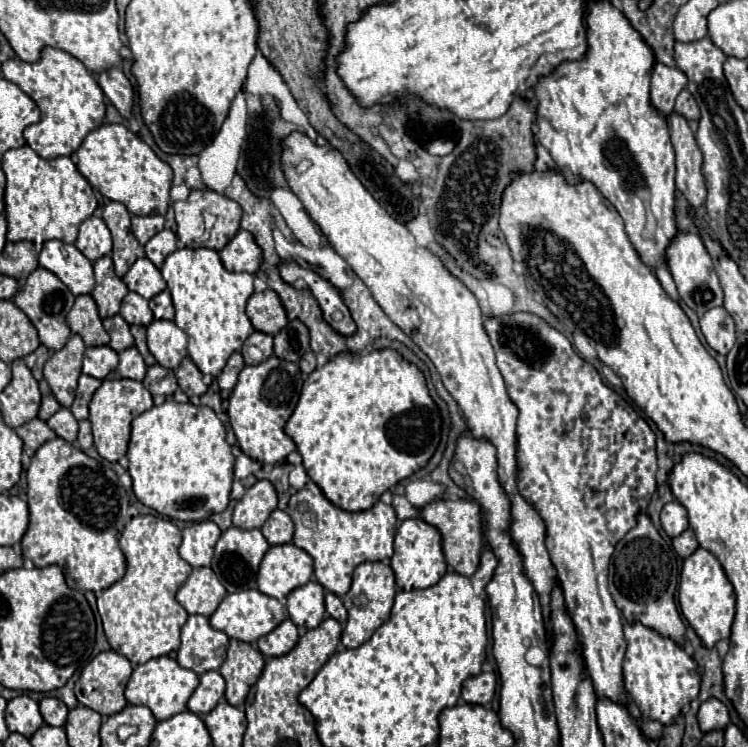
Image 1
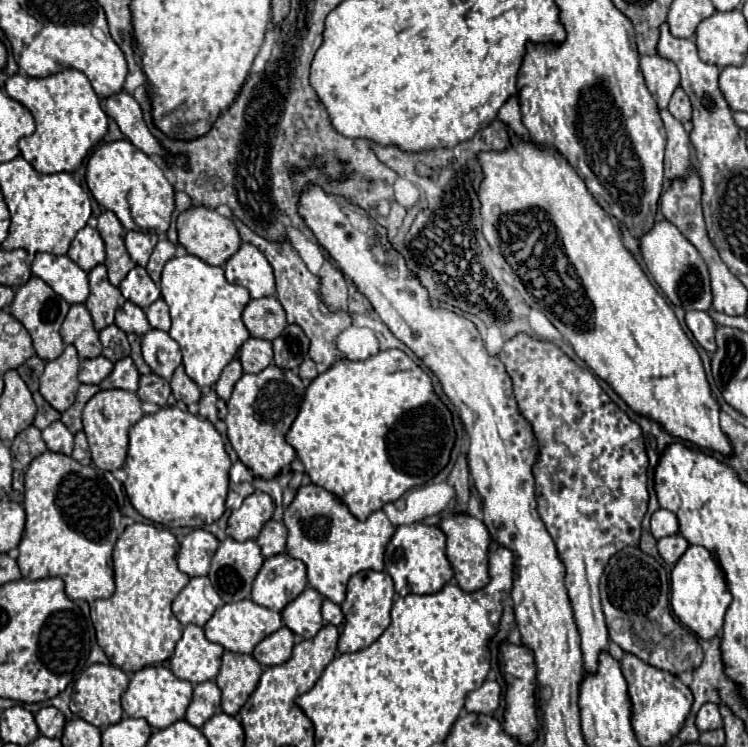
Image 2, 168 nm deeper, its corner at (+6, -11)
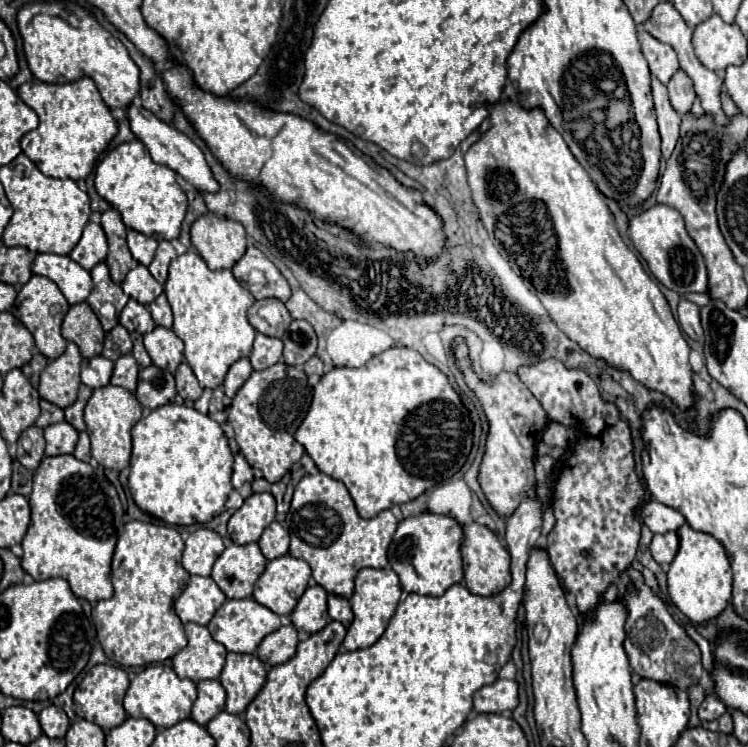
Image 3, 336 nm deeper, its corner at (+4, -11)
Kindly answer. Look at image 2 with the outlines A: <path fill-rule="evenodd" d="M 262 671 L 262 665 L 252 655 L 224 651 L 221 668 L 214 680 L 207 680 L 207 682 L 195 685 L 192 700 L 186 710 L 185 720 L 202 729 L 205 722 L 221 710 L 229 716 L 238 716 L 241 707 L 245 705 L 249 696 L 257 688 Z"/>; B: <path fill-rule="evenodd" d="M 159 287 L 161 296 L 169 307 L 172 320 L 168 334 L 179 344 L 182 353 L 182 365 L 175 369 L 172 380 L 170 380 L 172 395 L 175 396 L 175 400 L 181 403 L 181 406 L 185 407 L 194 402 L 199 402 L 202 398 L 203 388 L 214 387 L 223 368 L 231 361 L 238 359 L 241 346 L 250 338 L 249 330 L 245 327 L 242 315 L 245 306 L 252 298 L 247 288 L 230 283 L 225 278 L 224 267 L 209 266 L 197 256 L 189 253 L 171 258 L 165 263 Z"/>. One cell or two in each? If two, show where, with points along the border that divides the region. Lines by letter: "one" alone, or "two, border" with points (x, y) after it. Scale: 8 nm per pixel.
A: two, border (214, 680), (221, 693), (219, 707), (221, 709)
B: two, border (182, 365), (184, 371), (202, 388)

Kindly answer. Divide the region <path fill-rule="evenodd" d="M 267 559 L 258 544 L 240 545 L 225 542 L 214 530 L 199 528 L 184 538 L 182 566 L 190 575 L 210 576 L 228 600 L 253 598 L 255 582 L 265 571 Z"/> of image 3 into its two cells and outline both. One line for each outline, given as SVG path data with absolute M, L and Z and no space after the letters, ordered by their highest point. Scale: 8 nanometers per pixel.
M199 528L184 538L182 566L190 575L210 576L227 542L214 530Z
M229 542L223 553L217 557L210 577L228 600L253 598L255 582L265 571L266 564L268 561L255 542L245 545Z

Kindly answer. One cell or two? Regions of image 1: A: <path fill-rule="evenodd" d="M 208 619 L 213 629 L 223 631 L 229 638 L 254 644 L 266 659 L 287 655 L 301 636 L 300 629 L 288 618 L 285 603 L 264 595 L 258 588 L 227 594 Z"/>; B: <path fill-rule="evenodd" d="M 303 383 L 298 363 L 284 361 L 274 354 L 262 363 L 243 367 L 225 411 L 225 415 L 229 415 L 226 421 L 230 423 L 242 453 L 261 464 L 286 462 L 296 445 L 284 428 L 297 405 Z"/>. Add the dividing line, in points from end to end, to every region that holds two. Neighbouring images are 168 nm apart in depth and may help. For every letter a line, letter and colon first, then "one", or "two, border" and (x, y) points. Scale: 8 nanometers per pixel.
A: two, border (288, 618), (285, 618), (264, 634), (255, 644)
B: one

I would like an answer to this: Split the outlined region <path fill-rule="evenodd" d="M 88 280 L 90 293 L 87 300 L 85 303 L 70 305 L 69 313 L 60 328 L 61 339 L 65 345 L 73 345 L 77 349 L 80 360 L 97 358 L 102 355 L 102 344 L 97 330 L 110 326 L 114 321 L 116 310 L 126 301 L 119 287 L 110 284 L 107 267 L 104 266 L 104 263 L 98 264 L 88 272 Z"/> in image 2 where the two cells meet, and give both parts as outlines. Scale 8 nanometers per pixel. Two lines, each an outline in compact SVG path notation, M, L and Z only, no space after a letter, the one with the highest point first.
M104 263L98 264L88 272L90 293L85 300L85 307L92 317L94 328L103 330L114 321L114 314L126 299L118 286L110 284L107 267Z
M85 303L70 305L60 333L65 345L73 345L77 349L80 360L102 355L99 331L94 328L92 317Z

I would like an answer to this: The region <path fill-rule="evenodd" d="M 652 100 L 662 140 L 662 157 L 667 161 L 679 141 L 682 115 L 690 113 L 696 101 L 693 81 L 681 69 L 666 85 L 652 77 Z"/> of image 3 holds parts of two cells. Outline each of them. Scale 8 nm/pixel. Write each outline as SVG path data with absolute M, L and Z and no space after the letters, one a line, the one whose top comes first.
M679 69L677 73L666 84L671 106L680 115L690 113L694 106L696 95L694 92L693 81L683 70Z
M652 77L652 100L662 140L662 157L667 161L679 141L682 115L678 114L673 106L671 106L666 85L663 85L655 77Z

